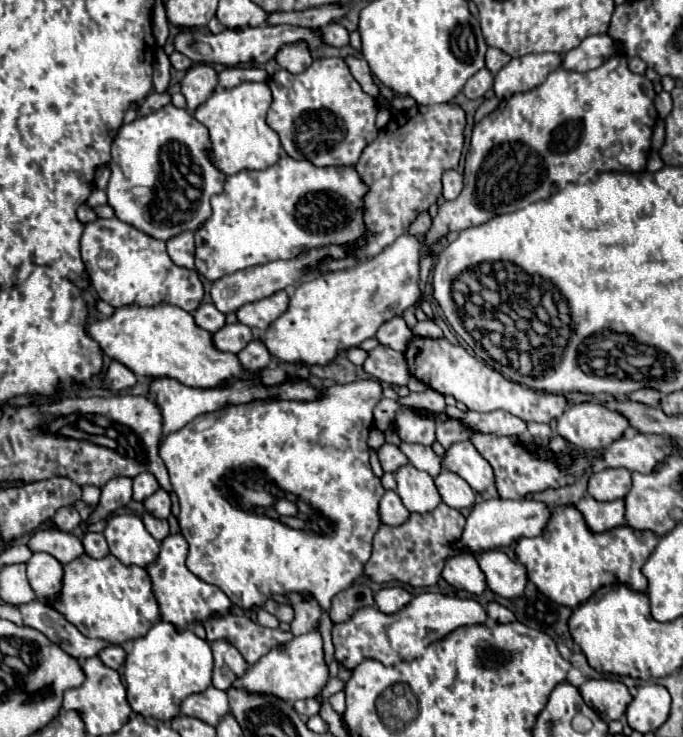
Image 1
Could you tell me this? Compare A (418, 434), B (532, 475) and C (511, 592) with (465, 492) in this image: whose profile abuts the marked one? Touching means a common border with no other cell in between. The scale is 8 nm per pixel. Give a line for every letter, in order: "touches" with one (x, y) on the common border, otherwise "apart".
A: apart
B: apart
C: apart

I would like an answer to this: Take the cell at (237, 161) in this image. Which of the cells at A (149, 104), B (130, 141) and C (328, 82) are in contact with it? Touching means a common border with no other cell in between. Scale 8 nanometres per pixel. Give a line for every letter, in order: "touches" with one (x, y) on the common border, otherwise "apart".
A: apart
B: touches (210, 144)
C: touches (266, 115)

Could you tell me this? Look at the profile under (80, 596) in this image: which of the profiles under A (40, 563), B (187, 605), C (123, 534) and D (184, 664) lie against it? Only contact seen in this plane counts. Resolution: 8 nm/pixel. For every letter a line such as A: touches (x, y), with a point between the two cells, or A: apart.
A: touches (62, 585)
B: touches (153, 593)
C: touches (126, 564)
D: touches (143, 634)

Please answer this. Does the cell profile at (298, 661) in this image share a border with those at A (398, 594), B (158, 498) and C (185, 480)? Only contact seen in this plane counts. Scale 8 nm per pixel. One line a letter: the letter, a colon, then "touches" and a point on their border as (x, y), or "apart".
A: apart
B: apart
C: touches (322, 647)

